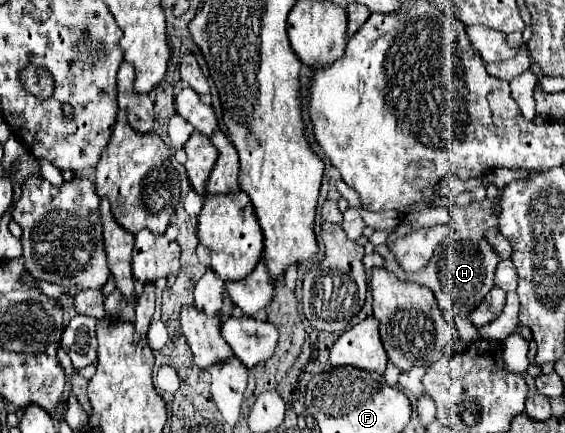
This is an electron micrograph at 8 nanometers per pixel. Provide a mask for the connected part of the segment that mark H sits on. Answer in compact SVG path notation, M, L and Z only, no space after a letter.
M499 196L493 198L493 200L485 198L485 200L473 202L469 206L451 206L449 210L445 206L433 206L433 208L423 208L419 212L407 214L403 218L403 222L391 232L393 238L397 238L401 234L407 234L407 232L413 232L415 228L423 228L423 226L425 228L433 226L433 224L449 224L451 226L449 238L437 248L429 266L425 266L417 274L405 274L395 264L393 254L389 252L389 244L393 242L393 238L375 246L375 252L379 252L385 258L385 268L391 274L395 274L399 280L417 282L421 286L431 288L441 310L455 312L455 314L465 318L473 312L473 308L477 308L477 304L481 304L481 300L487 296L487 292L495 286L493 284L493 274L495 274L495 266L499 264L501 258L495 252L495 248L485 240L485 234L487 234L489 228L495 228L499 224L499 218L495 214L497 208L499 208Z

